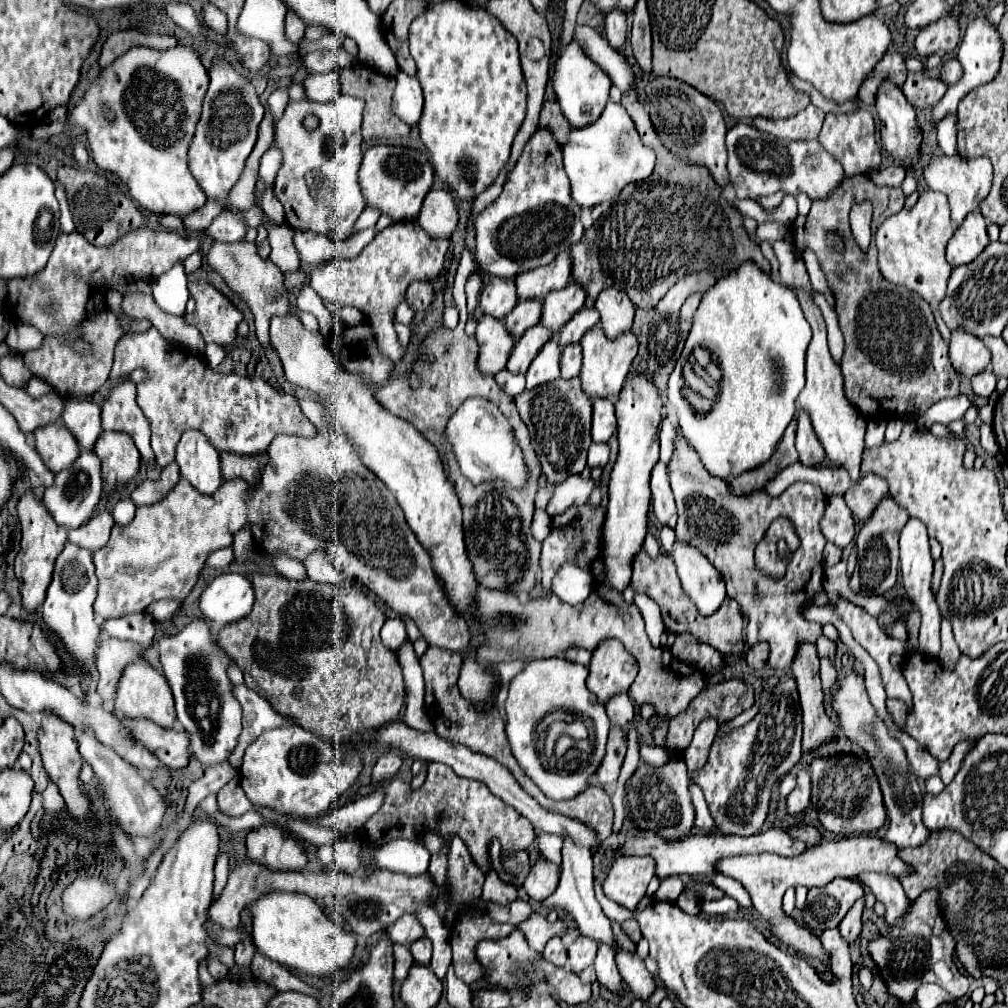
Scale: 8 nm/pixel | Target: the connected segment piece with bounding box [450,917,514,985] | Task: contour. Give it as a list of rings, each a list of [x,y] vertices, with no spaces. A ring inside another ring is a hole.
[[[458,917],[452,925],[452,967],[458,979],[462,979],[466,985],[478,981],[484,975],[484,969],[474,957],[474,947],[482,939],[502,939],[506,937],[514,927],[494,923],[488,917]]]

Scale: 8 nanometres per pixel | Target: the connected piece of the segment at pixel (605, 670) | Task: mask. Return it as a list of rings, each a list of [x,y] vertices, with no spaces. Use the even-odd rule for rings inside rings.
[[[604,639],[592,653],[588,689],[600,703],[606,703],[610,697],[630,689],[636,671],[636,661],[624,645],[618,639]]]

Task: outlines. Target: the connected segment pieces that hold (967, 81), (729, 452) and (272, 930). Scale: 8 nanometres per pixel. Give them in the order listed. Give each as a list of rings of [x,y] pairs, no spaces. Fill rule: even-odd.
[[[976,17],[968,23],[966,35],[958,47],[958,61],[964,67],[964,75],[962,79],[952,88],[948,88],[944,97],[930,111],[930,121],[936,127],[944,117],[956,113],[958,104],[966,93],[970,93],[970,89],[976,89],[978,85],[984,85],[988,81],[992,81],[1000,69],[1000,59],[1002,59],[1002,43],[998,37],[996,27],[986,19],[986,17]]]
[[[750,261],[744,263],[736,273],[718,279],[716,285],[704,293],[704,299],[694,315],[694,325],[686,339],[684,351],[676,363],[676,369],[670,375],[668,401],[678,411],[678,421],[686,443],[698,453],[704,469],[712,477],[738,477],[740,473],[756,469],[770,461],[788,423],[794,419],[796,413],[796,397],[804,385],[804,357],[810,337],[810,325],[802,315],[796,295],[788,287],[774,283]],[[694,347],[702,347],[718,355],[718,363],[722,369],[720,393],[708,415],[692,413],[690,403],[682,395],[683,367]]]
[[[262,893],[250,905],[252,941],[272,961],[288,965],[306,975],[332,975],[342,969],[356,947],[354,933],[346,933],[340,925],[332,923],[312,897],[302,893]]]

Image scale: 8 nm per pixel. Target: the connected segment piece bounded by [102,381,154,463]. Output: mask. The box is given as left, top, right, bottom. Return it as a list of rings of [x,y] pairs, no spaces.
[[[132,381],[118,383],[102,403],[102,429],[128,433],[134,439],[142,461],[154,461],[154,453],[150,449],[150,423],[136,403],[136,385]]]

